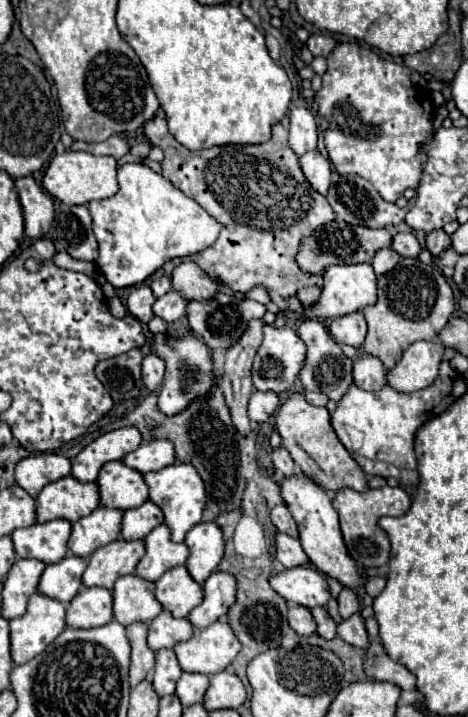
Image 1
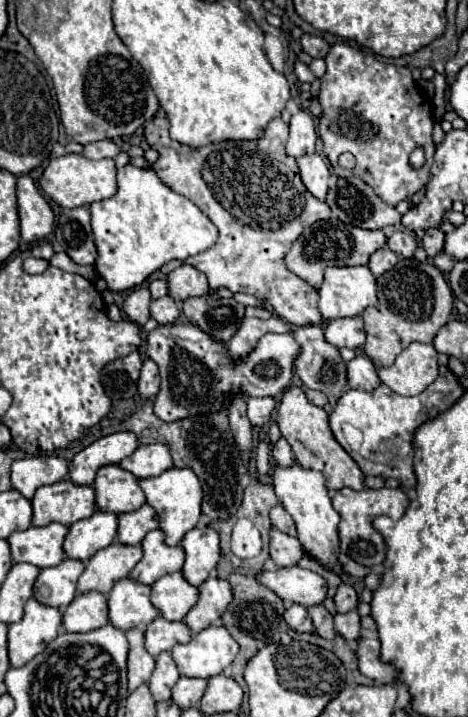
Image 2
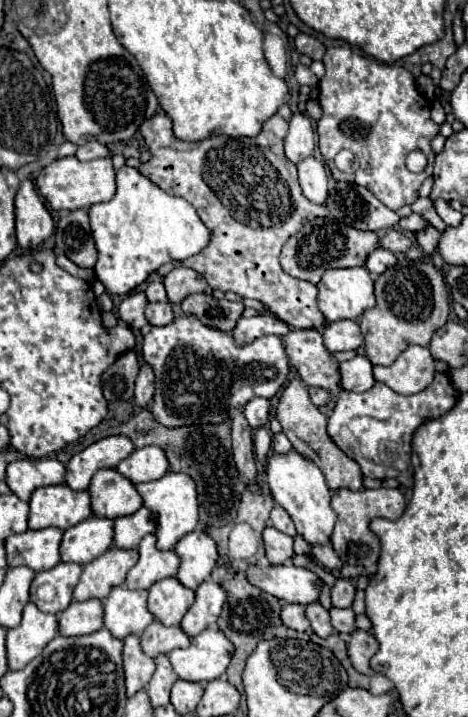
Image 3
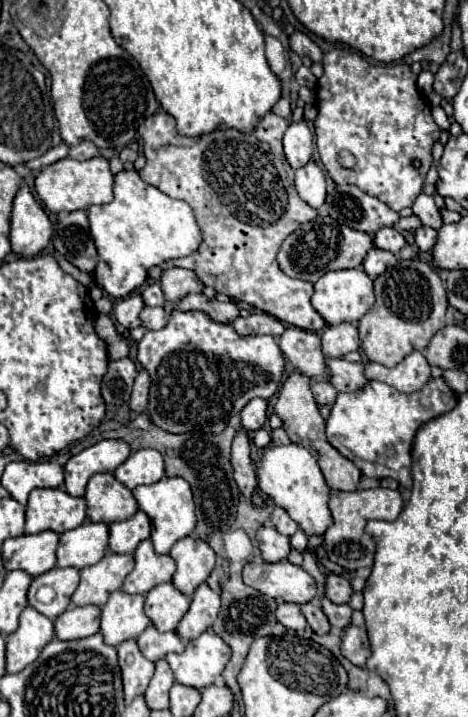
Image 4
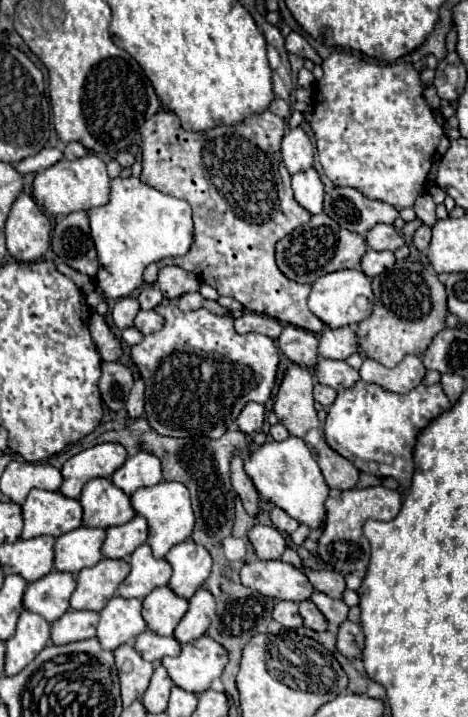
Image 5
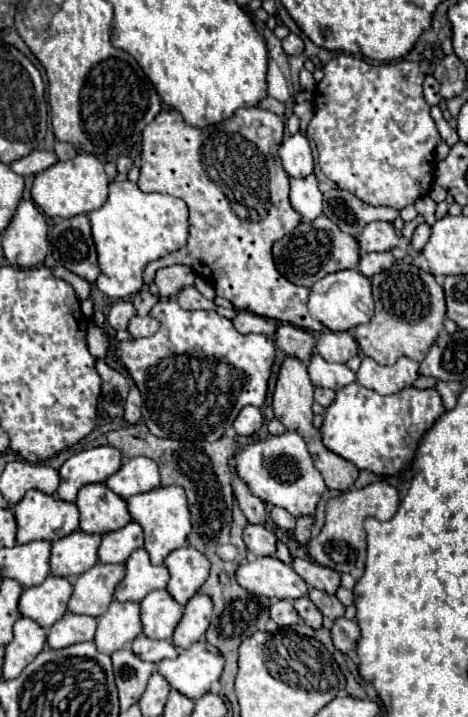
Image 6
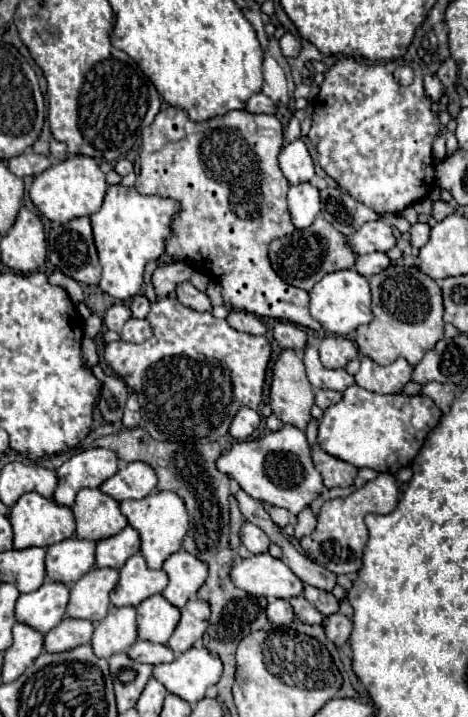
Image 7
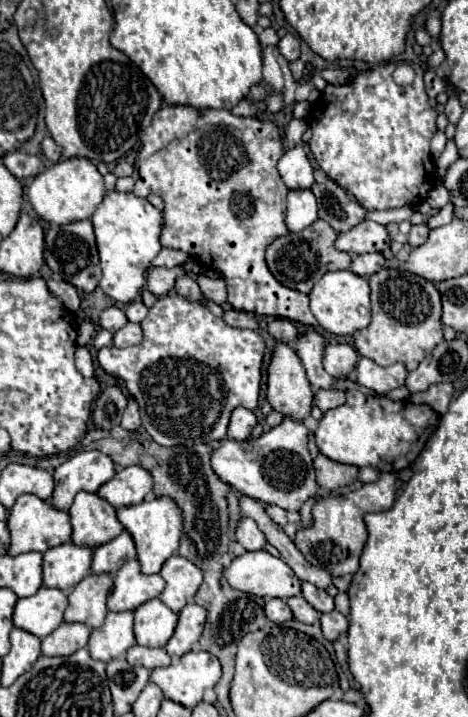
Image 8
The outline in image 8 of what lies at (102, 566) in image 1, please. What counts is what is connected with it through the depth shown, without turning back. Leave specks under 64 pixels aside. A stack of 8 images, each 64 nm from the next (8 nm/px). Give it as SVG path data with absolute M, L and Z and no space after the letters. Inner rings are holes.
M110 574L86 576L76 588L72 588L72 592L68 596L68 608L64 612L64 622L80 622L80 624L86 624L90 630L100 628L100 624L104 624L104 616L108 614L106 598L108 598L110 588L112 588L112 576Z

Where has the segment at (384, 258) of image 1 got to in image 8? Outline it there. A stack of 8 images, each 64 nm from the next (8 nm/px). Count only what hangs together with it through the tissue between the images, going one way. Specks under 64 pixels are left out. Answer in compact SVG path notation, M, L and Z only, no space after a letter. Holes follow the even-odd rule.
M374 252L374 254L360 254L360 256L352 256L352 266L350 266L350 270L352 270L354 274L358 274L358 276L368 278L370 274L378 272L378 270L384 266L384 262L386 262L384 256L378 254L378 252Z

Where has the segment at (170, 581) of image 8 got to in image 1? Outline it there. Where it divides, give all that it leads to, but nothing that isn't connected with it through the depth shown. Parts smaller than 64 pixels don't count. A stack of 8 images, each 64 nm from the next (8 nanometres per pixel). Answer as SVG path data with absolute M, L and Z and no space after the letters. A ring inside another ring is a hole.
M214 522L196 524L186 534L184 544L190 550L190 556L186 560L188 574L198 584L204 584L204 580L218 568L222 560L222 554L224 554L222 530Z

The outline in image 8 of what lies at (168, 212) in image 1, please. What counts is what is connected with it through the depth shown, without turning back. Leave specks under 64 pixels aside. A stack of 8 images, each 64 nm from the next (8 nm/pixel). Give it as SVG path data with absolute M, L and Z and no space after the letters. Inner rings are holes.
M112 192L106 194L102 204L96 208L92 216L96 244L100 252L102 280L100 288L108 298L120 304L130 304L140 298L144 288L144 272L150 262L160 252L160 232L164 226L164 214L156 210L148 200L130 194Z

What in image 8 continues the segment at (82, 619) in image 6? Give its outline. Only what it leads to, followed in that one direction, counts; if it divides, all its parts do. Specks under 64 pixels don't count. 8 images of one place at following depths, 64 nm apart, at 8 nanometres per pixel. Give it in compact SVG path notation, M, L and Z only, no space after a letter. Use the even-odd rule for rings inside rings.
M62 622L52 634L42 638L42 654L44 656L70 656L80 648L86 648L90 636L90 628L84 624L68 624Z

